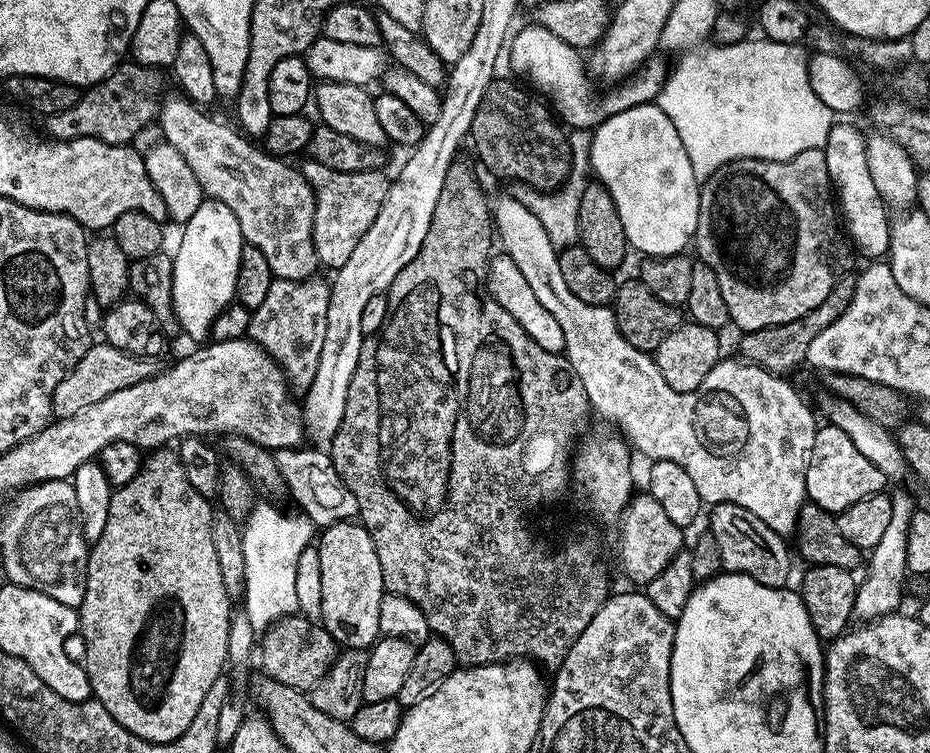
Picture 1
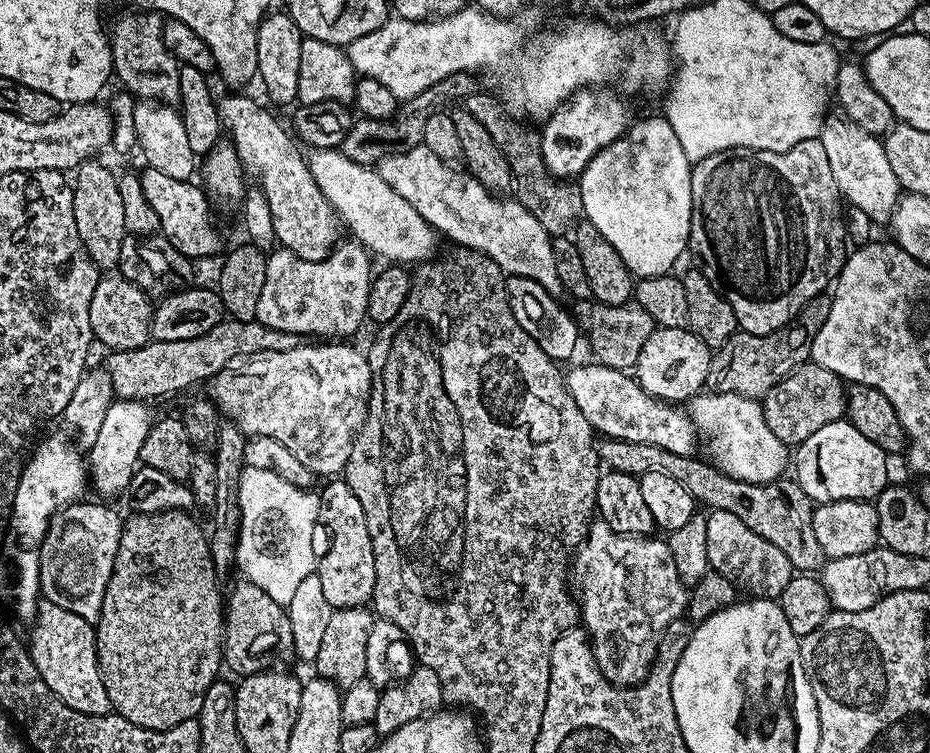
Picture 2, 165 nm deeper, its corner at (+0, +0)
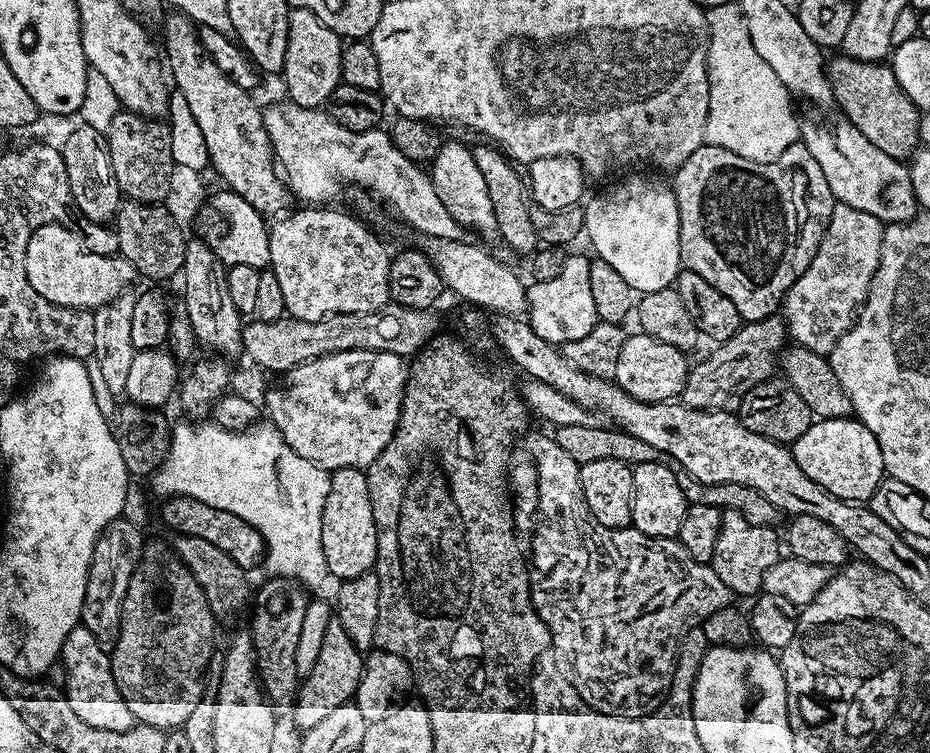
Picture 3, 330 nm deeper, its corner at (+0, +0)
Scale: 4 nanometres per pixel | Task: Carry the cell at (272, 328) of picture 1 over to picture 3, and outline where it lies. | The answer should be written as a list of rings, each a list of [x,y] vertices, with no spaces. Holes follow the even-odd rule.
[[[304,206],[301,212],[293,211],[271,225],[270,271],[282,286],[284,311],[293,320],[318,322],[334,314],[378,312],[389,303],[390,252],[362,221],[332,207],[336,206]]]

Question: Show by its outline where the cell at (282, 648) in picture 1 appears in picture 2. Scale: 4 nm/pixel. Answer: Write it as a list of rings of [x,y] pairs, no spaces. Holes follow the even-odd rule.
[[[243,578],[237,579],[232,589],[227,589],[226,603],[224,605],[224,647],[222,649],[222,664],[225,669],[237,672],[237,677],[252,676],[256,672],[269,671],[273,666],[280,666],[283,660],[292,660],[294,653],[294,634],[290,630],[288,609],[283,604],[274,602],[266,590],[254,586],[254,582]]]

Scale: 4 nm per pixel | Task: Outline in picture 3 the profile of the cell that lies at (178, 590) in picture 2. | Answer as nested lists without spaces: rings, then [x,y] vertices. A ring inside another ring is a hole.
[[[171,555],[147,556],[133,567],[130,586],[126,586],[120,633],[116,644],[110,649],[112,673],[122,698],[139,723],[161,730],[176,730],[186,722],[186,718],[190,718],[194,706],[198,706],[200,697],[205,695],[204,679],[209,671],[208,663],[212,660],[212,647],[216,644],[218,620],[212,615],[202,586],[198,586],[186,565]]]

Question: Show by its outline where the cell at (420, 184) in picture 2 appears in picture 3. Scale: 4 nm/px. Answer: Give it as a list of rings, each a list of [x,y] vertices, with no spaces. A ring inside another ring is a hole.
[[[291,102],[283,103],[269,112],[267,109],[263,118],[275,163],[293,197],[300,199],[301,196],[304,202],[320,206],[335,201],[332,199],[339,194],[340,184],[357,184],[360,188],[369,188],[378,199],[385,200],[398,219],[405,220],[424,238],[461,239],[461,226],[450,218],[446,206],[442,206],[432,185],[431,175],[396,148],[383,127],[352,132],[333,120],[327,111],[303,108]]]

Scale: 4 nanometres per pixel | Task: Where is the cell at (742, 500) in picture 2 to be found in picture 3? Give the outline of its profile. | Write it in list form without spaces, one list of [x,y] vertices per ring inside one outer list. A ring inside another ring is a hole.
[[[562,426],[555,429],[554,439],[556,444],[562,446],[562,450],[566,450],[566,454],[570,454],[570,458],[574,458],[574,462],[578,465],[606,458],[621,460],[629,466],[654,462],[658,466],[666,466],[666,470],[670,470],[670,474],[674,474],[674,482],[678,482],[684,499],[689,504],[705,504],[721,510],[725,508],[738,510],[738,514],[742,514],[742,518],[746,518],[746,522],[754,522],[754,526],[772,526],[777,523],[776,519],[781,519],[782,513],[770,502],[766,502],[766,498],[762,498],[762,494],[758,494],[758,490],[741,484],[703,484],[698,482],[692,479],[691,474],[681,464],[674,462],[674,458],[670,458],[670,454],[662,454],[662,450],[654,450],[654,446],[646,446],[646,442],[621,432],[619,428]]]

